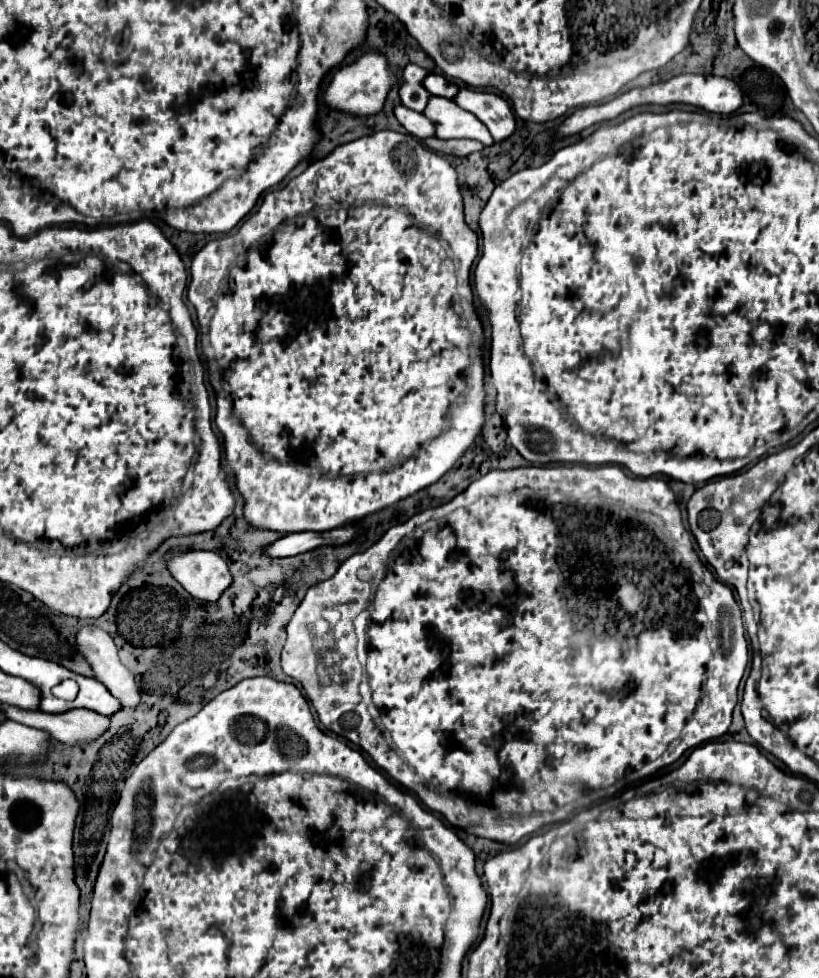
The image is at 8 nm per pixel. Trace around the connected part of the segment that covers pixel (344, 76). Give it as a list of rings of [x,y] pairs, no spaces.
[[[371,52],[371,54],[363,54],[357,62],[339,68],[333,74],[331,84],[327,86],[323,100],[337,110],[347,110],[353,114],[375,114],[383,108],[385,96],[393,84],[395,84],[395,76],[389,72],[385,56]]]

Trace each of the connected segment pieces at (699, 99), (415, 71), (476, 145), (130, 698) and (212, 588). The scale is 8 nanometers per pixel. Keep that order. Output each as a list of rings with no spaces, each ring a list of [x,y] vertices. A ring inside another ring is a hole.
[[[679,74],[671,80],[665,82],[657,82],[657,84],[649,84],[649,86],[639,86],[639,88],[631,88],[619,96],[615,96],[613,100],[605,102],[605,104],[597,104],[597,106],[587,106],[587,108],[579,108],[575,110],[571,116],[565,118],[565,122],[555,130],[555,138],[563,138],[563,136],[571,136],[577,134],[593,124],[599,122],[607,122],[615,116],[619,116],[621,112],[635,108],[635,106],[643,106],[643,104],[657,104],[657,106],[669,106],[669,104],[689,104],[689,106],[697,106],[703,108],[707,112],[719,112],[719,114],[733,114],[739,106],[741,106],[741,90],[739,86],[725,76],[701,76],[701,74]]]
[[[407,64],[403,70],[403,82],[399,84],[399,96],[403,106],[415,110],[415,112],[423,112],[423,108],[427,106],[429,100],[429,92],[425,92],[423,86],[423,78],[427,76],[427,70],[417,66],[417,64]]]
[[[429,138],[423,142],[435,152],[441,154],[451,154],[451,156],[467,156],[471,152],[477,152],[483,148],[481,142],[477,140],[441,140],[441,138]]]
[[[81,626],[75,636],[77,652],[89,662],[93,678],[105,684],[109,692],[121,700],[123,706],[139,704],[139,686],[133,674],[117,658],[113,638],[99,626]]]
[[[169,552],[165,562],[171,576],[197,600],[213,602],[231,584],[227,562],[221,560],[215,552]]]

